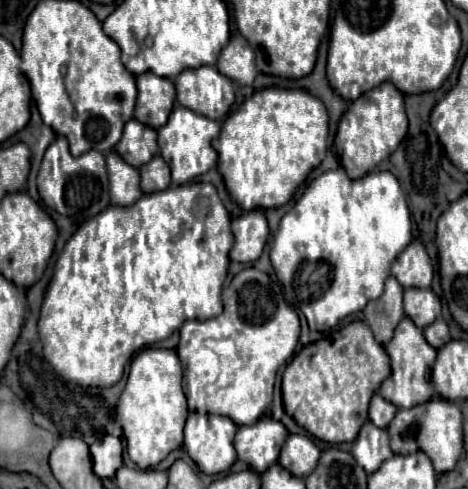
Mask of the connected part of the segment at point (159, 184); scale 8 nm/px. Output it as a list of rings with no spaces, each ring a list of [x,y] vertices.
[[[155,155],[149,163],[145,163],[145,167],[139,169],[141,171],[141,191],[143,193],[155,193],[155,191],[163,191],[169,187],[171,183],[171,171],[169,165],[161,159],[161,155]]]

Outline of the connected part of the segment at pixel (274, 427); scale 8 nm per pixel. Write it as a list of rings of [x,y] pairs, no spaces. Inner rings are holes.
[[[261,417],[249,427],[239,427],[233,445],[241,461],[249,463],[257,473],[263,473],[277,461],[287,435],[289,431],[283,423],[271,417]]]

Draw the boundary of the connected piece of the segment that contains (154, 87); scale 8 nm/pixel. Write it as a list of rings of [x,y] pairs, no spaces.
[[[143,73],[137,75],[137,105],[135,119],[147,127],[159,129],[167,123],[175,105],[175,85],[171,79]]]

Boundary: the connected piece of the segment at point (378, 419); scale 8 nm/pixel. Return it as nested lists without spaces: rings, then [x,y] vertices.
[[[379,393],[373,395],[371,407],[369,407],[369,419],[371,419],[377,427],[385,429],[385,427],[391,423],[391,419],[393,419],[395,413],[397,413],[397,407],[393,407],[393,403],[381,399]]]

